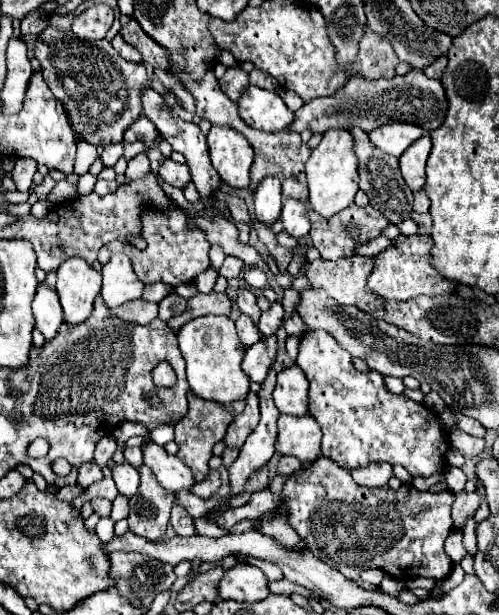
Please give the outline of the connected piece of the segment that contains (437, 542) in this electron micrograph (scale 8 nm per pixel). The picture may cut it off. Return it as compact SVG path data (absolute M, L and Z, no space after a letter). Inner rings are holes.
M320 455L308 467L288 477L280 497L275 497L269 488L266 488L252 494L248 503L220 513L216 511L212 517L216 519L216 523L222 525L222 529L230 529L242 519L257 519L264 513L276 509L279 501L288 509L288 517L286 517L288 525L302 537L310 553L314 557L320 557L320 561L324 561L326 565L332 565L332 569L340 571L344 577L352 581L358 581L360 573L370 567L380 567L382 571L386 571L388 575L400 581L402 577L412 579L420 575L440 581L452 571L452 559L444 553L444 539L452 529L450 505L454 501L454 495L450 491L420 493L412 487L412 483L404 483L400 491L394 491L390 487L362 487L362 485L356 485L350 471L340 469L332 459Z

